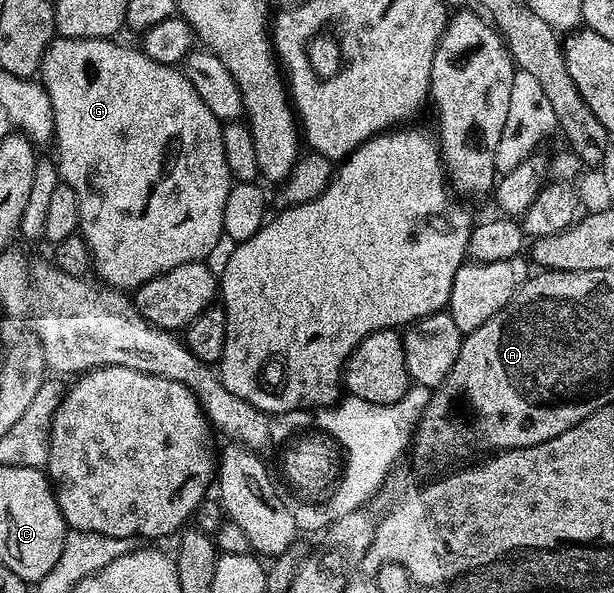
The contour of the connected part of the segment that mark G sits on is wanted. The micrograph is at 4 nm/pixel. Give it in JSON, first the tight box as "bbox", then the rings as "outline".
{"bbox":[38,37,233,293],"outline":[[[56,37],[52,39],[51,44],[47,46],[45,56],[39,65],[38,82],[42,83],[47,88],[49,93],[49,101],[53,105],[53,121],[55,122],[55,137],[53,140],[53,148],[59,154],[57,158],[57,166],[59,170],[59,178],[62,182],[67,183],[77,193],[77,205],[79,206],[79,229],[78,234],[83,236],[83,240],[87,242],[87,248],[91,254],[94,274],[99,274],[104,284],[109,287],[114,287],[124,293],[134,292],[136,287],[145,285],[149,281],[153,281],[157,276],[163,275],[166,271],[177,269],[177,265],[185,265],[186,263],[198,263],[206,260],[207,254],[218,245],[219,239],[224,238],[223,234],[223,214],[225,213],[225,201],[229,197],[233,186],[233,180],[229,173],[229,165],[225,161],[225,145],[223,144],[223,129],[224,124],[214,113],[209,109],[209,105],[205,105],[205,101],[201,101],[201,93],[197,93],[197,89],[193,89],[193,85],[188,81],[187,76],[183,74],[178,66],[170,63],[158,63],[153,61],[153,57],[149,57],[138,46],[126,47],[123,43],[115,43],[114,38],[110,39],[65,39]]]}

